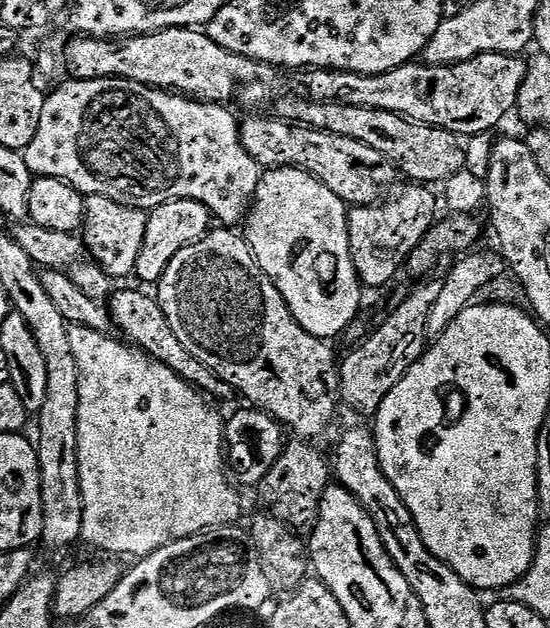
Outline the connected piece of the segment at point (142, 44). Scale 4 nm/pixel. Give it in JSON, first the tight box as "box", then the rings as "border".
{"box":[67,26,287,106],"border":[[[186,26],[113,39],[75,36],[67,46],[67,66],[75,78],[124,78],[158,90],[185,94],[199,102],[220,104],[230,103],[231,97],[257,106],[262,102],[271,104],[287,86],[276,67],[229,52],[202,29]]]}

